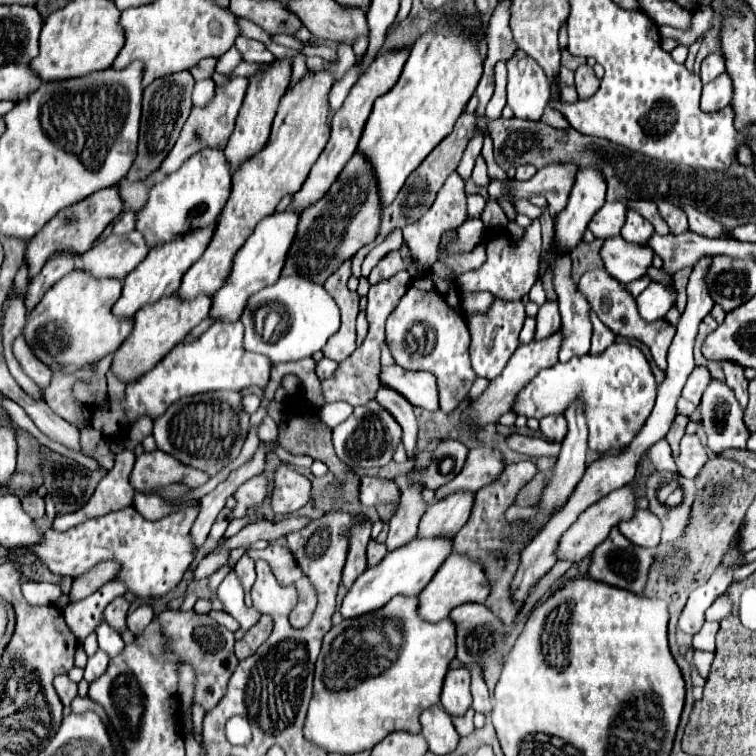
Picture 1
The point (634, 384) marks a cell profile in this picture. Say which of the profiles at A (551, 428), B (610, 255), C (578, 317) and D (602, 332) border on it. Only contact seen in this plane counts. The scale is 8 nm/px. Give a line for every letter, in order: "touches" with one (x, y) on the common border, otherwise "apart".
A: touches (550, 414)
B: apart
C: touches (573, 357)
D: touches (602, 350)

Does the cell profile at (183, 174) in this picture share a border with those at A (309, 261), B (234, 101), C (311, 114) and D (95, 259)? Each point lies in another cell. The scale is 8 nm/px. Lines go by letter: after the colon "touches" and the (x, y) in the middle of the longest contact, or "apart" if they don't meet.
A: apart
B: touches (193, 154)
C: touches (229, 195)
D: touches (144, 237)

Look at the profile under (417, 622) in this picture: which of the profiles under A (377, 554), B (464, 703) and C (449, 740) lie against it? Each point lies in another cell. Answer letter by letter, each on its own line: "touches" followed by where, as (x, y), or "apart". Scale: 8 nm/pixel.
A: apart
B: touches (442, 687)
C: touches (422, 712)

